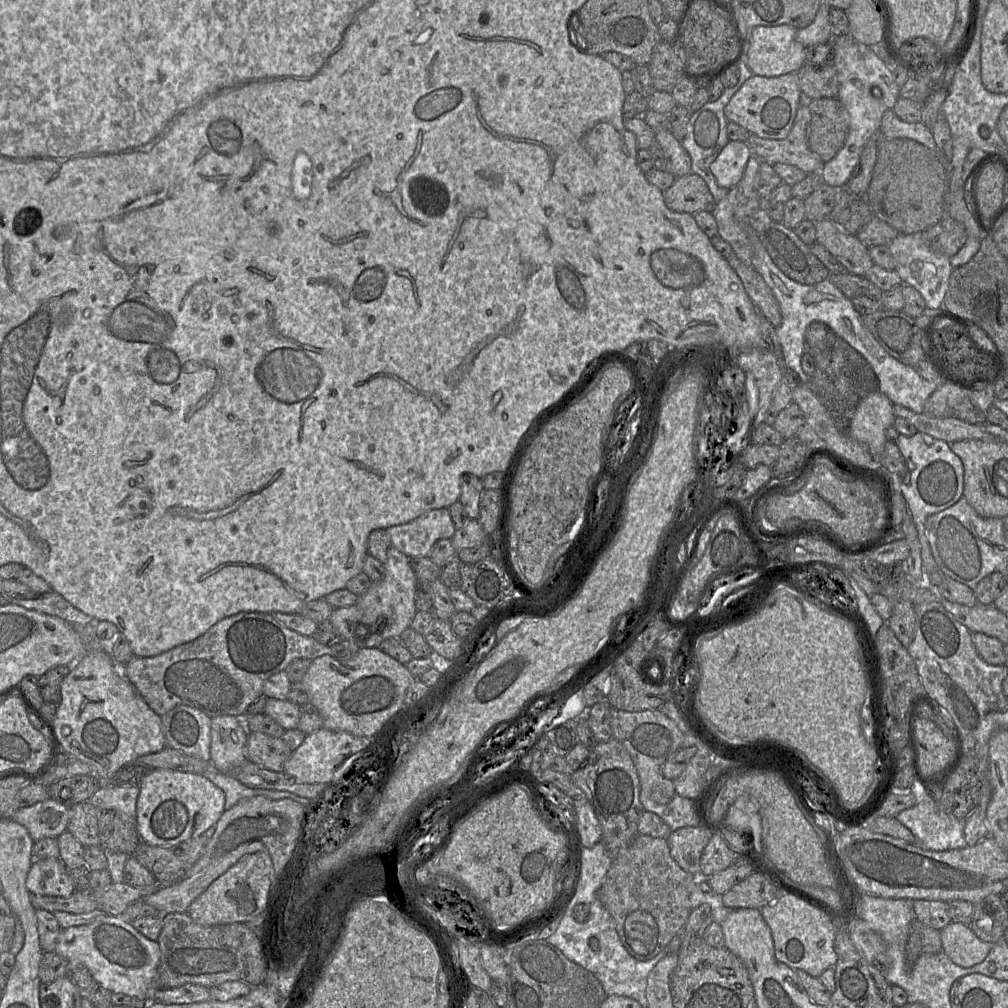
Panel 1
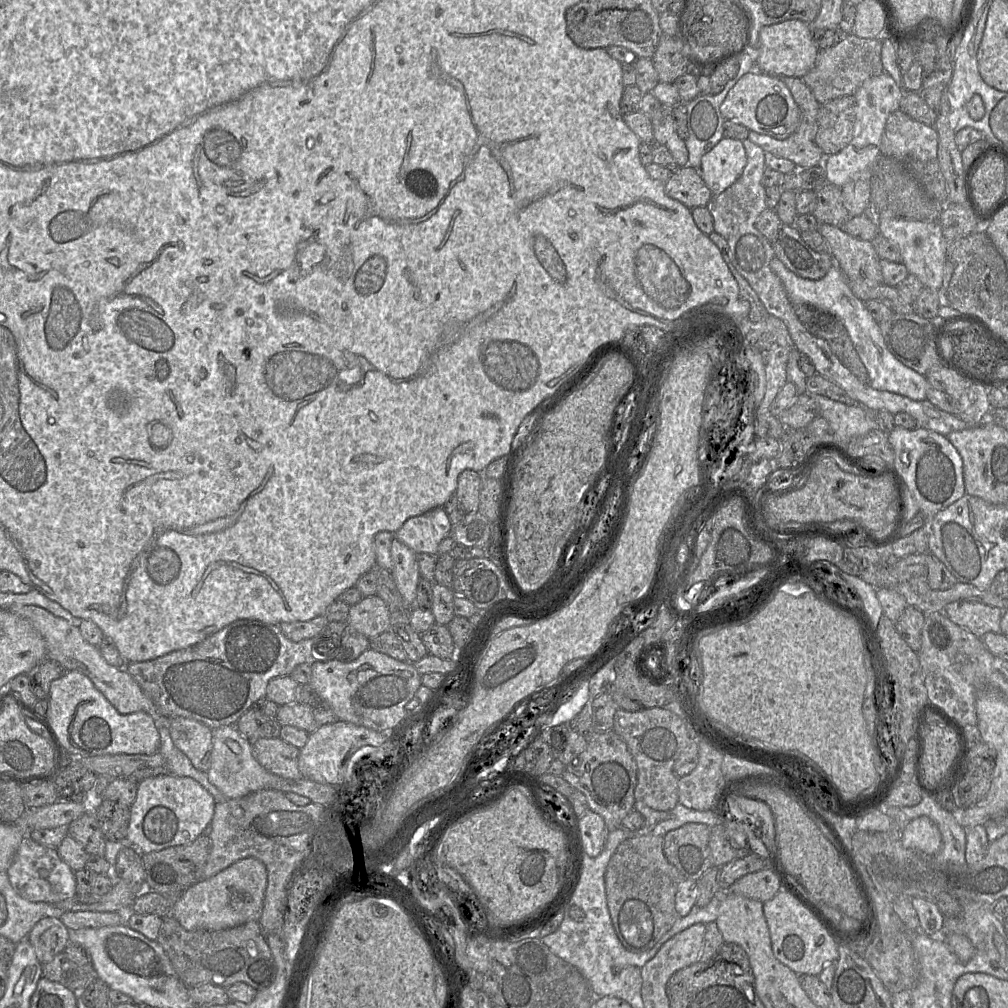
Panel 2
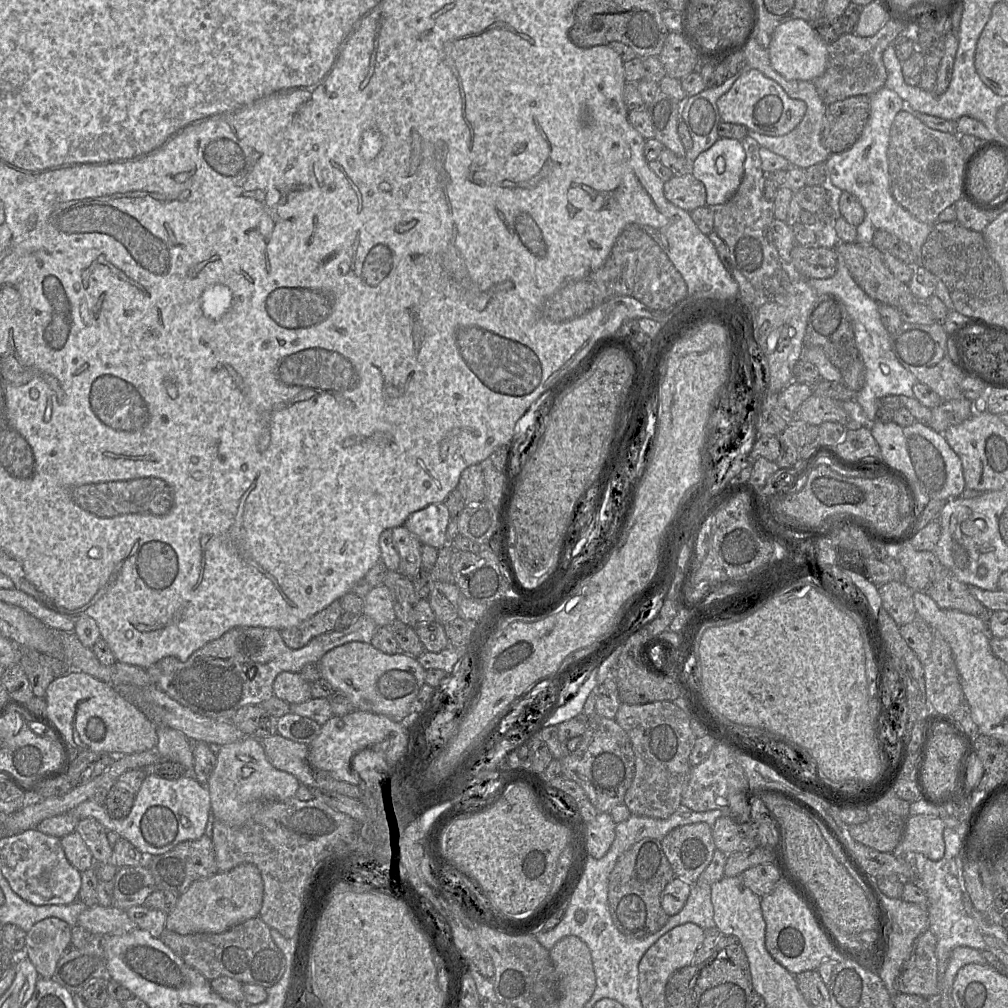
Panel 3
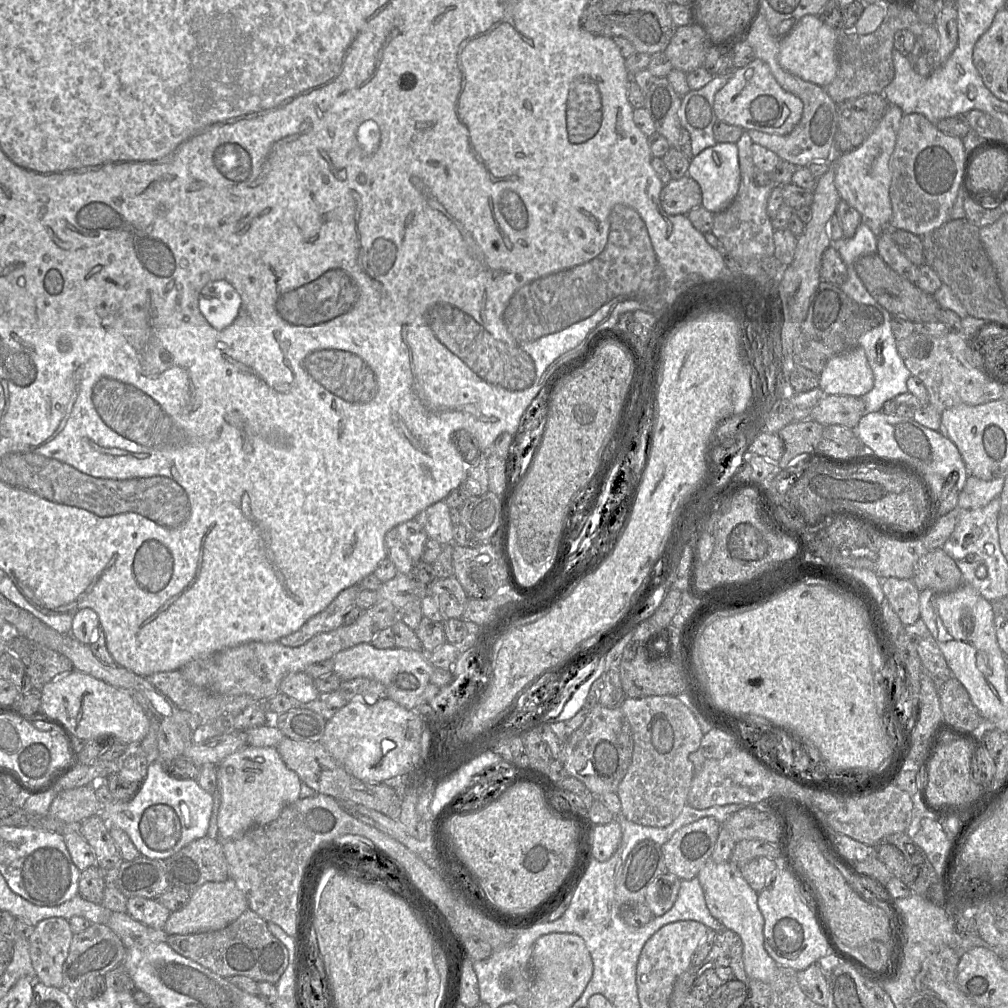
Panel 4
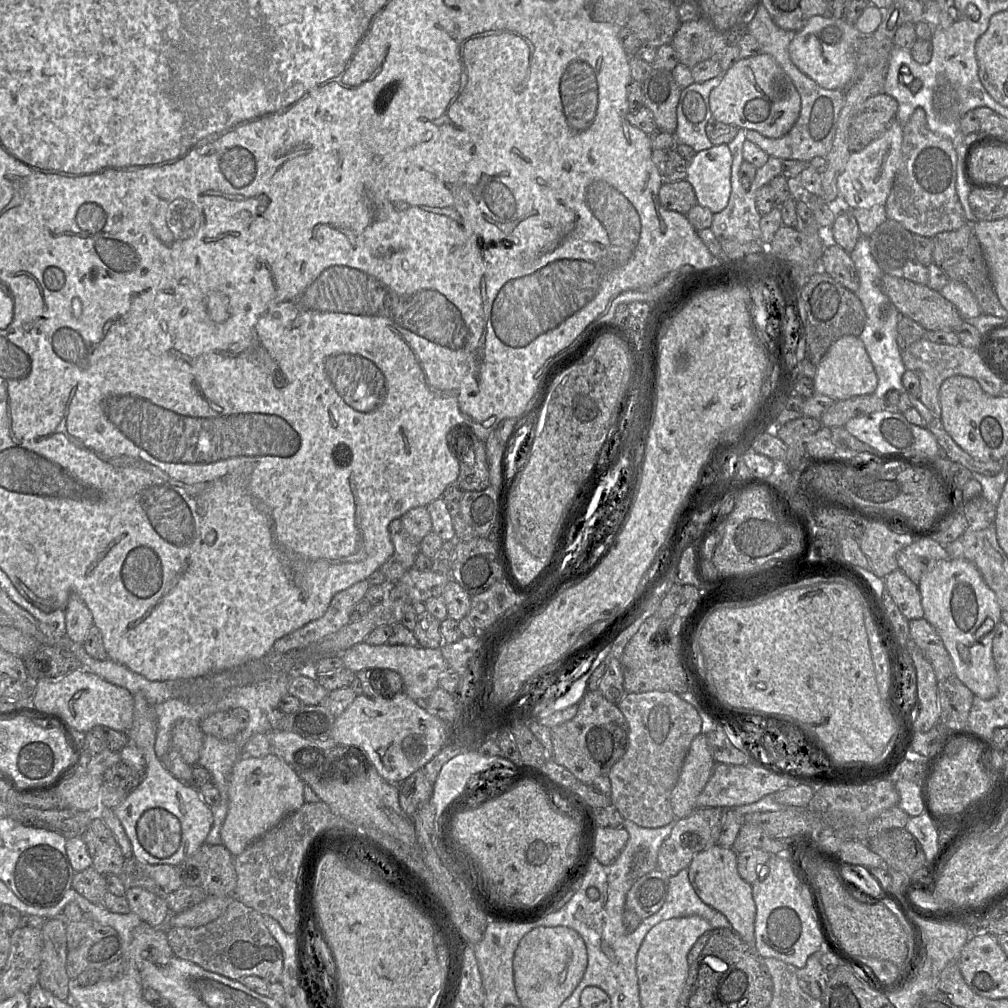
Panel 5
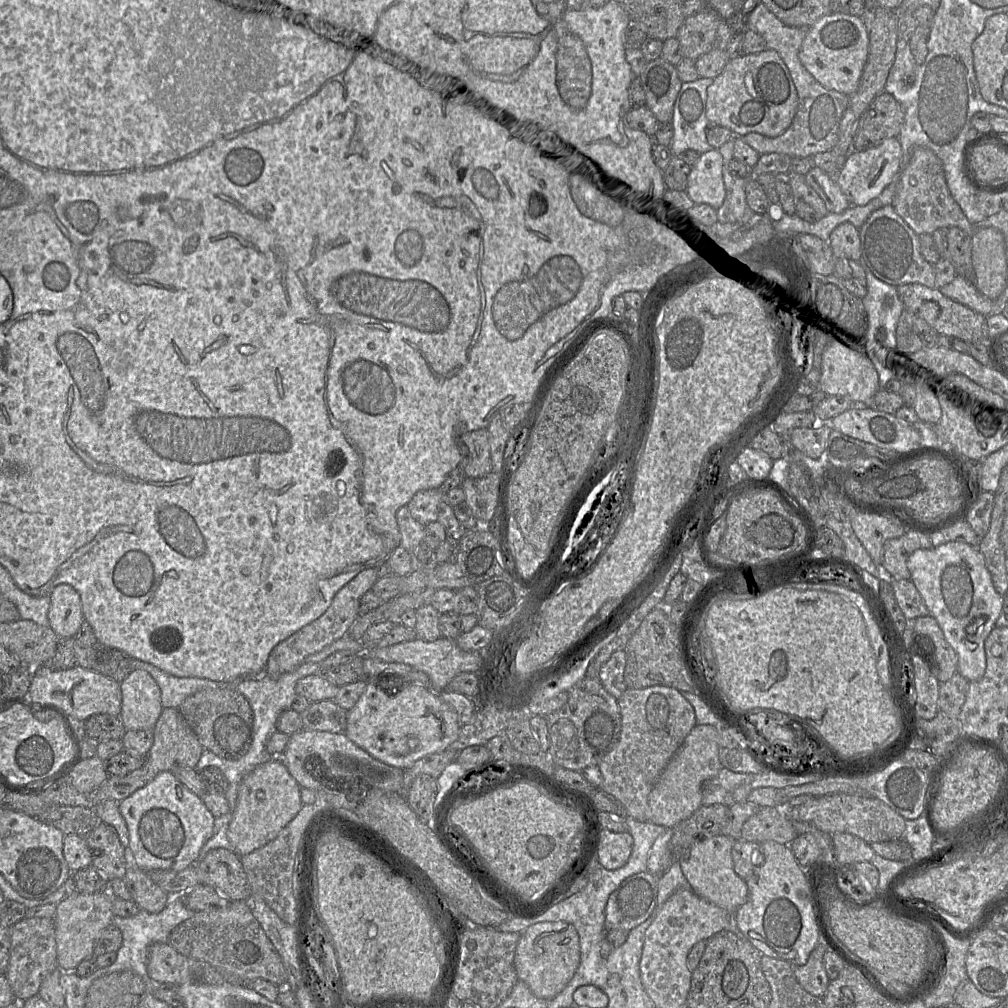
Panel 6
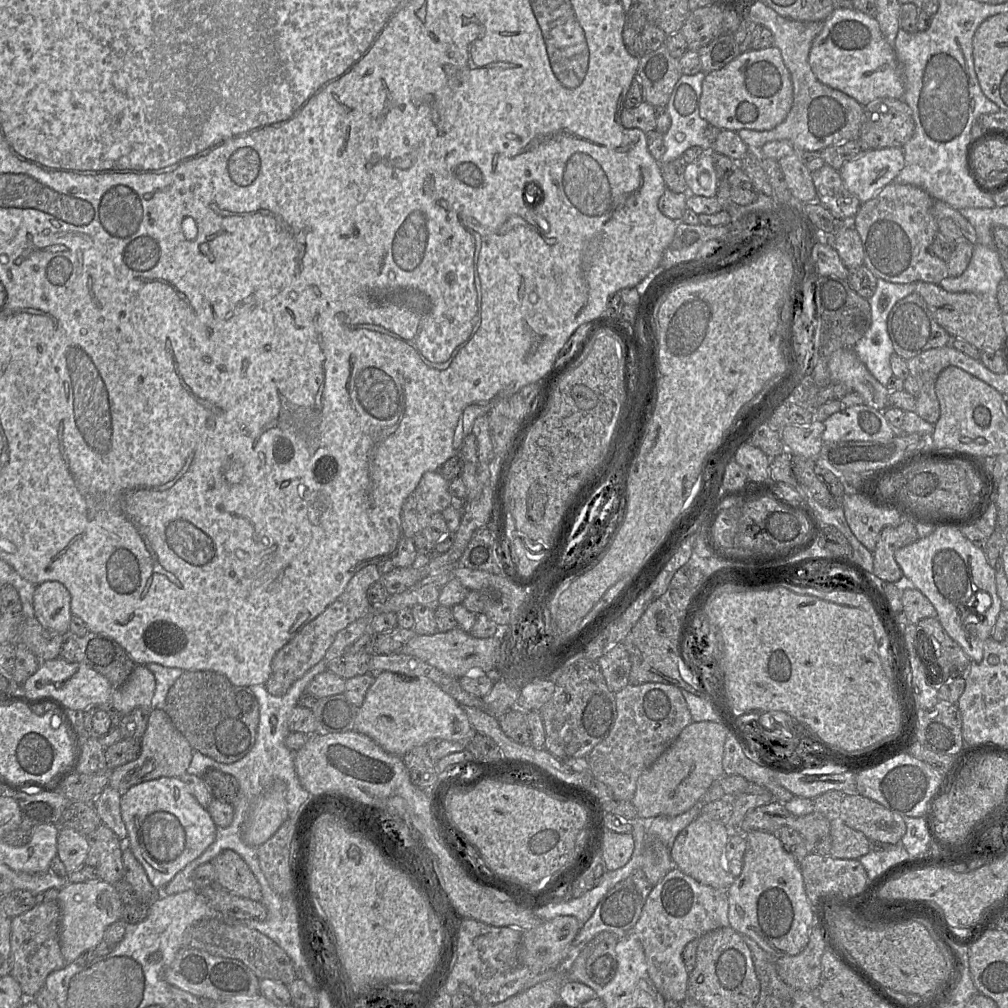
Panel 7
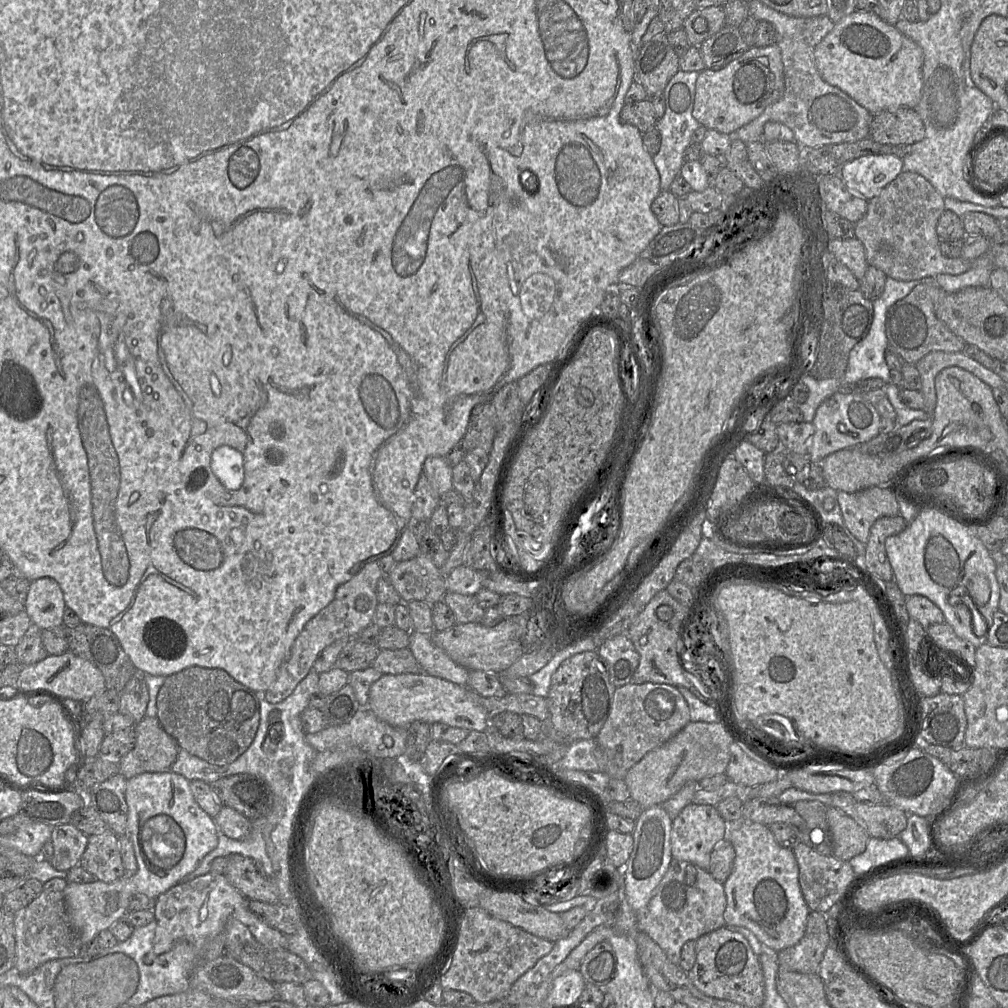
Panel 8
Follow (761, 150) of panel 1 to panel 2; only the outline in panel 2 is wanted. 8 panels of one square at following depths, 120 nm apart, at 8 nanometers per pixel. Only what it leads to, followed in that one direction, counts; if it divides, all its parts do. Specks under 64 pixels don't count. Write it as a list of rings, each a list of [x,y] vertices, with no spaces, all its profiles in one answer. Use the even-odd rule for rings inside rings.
[[[782,77],[782,80],[790,90],[794,101],[800,109],[799,126],[789,137],[783,140],[778,140],[771,136],[760,134],[755,131],[749,131],[748,139],[760,146],[767,153],[771,153],[774,156],[792,161],[798,169],[805,169],[817,165],[822,165],[825,156],[815,143],[815,135],[817,131],[817,115],[820,104],[815,99],[810,88],[801,78]]]

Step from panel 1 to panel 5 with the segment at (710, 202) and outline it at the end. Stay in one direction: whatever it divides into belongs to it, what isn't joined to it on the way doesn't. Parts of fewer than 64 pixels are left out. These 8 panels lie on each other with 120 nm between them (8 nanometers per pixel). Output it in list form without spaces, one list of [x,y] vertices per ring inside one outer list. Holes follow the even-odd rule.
[[[686,179],[664,181],[659,190],[659,199],[665,209],[685,215],[697,204],[694,189]]]

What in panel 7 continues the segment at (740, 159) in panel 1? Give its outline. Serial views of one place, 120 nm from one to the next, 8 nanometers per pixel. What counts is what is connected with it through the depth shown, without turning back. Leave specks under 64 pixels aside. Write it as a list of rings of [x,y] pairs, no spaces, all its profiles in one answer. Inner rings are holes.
[[[704,151],[695,161],[685,165],[688,193],[704,197],[716,195],[718,180],[712,151]]]

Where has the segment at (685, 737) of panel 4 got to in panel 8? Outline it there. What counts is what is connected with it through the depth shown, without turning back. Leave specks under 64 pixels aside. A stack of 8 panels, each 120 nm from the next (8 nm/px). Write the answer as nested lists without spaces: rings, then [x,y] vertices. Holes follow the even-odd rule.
[[[645,682],[628,683],[616,687],[612,698],[609,715],[595,737],[597,744],[607,757],[606,773],[610,778],[623,779],[628,770],[647,752],[662,745],[690,722],[688,704],[675,686]]]

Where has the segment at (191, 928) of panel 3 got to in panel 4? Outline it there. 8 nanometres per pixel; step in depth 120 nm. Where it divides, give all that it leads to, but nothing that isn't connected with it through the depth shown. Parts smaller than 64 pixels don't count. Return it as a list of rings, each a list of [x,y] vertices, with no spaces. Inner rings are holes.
[[[231,878],[223,882],[208,882],[192,891],[191,899],[184,908],[170,913],[163,929],[167,935],[216,931],[235,921],[248,908],[246,895]]]

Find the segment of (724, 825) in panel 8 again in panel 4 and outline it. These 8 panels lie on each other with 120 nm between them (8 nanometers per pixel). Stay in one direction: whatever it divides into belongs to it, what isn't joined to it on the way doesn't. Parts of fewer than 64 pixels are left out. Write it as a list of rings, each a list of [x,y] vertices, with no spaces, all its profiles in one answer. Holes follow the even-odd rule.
[[[711,859],[700,869],[697,878],[703,889],[706,905],[711,915],[719,920],[725,929],[729,929],[738,934],[743,944],[743,963],[747,976],[751,979],[770,983],[778,967],[764,948],[764,918],[757,904],[758,893],[754,891],[743,878],[740,868],[731,861],[716,863]]]

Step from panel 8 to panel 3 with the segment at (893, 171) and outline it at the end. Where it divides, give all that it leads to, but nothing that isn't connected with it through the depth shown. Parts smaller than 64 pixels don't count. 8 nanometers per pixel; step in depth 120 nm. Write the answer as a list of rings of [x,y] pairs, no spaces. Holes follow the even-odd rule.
[[[882,87],[869,96],[870,116],[859,139],[849,149],[830,154],[825,161],[827,184],[835,192],[846,191],[854,195],[861,203],[876,230],[885,230],[906,242],[916,255],[920,264],[921,250],[933,225],[921,222],[913,217],[893,197],[888,172],[888,145],[890,128],[895,116],[904,108],[905,102],[897,93]]]

